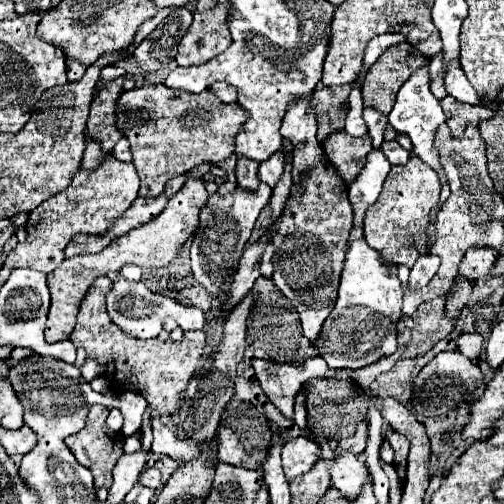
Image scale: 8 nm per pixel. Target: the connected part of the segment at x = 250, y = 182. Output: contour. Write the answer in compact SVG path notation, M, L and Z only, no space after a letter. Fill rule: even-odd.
M239 157L239 161L237 161L237 183L239 183L239 187L249 189L249 191L255 191L257 189L257 185L259 185L257 167L259 165L255 161L245 159L245 157Z

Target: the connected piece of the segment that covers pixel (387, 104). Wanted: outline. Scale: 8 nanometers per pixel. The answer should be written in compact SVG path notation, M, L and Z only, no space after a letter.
M403 41L389 47L367 71L363 81L363 103L387 115L393 109L395 95L401 85L425 65L429 65L429 59L411 43Z

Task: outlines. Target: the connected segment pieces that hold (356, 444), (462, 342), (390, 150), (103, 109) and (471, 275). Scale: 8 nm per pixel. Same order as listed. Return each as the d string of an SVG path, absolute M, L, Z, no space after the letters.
M361 423L359 429L357 429L357 433L355 433L353 437L339 441L335 454L337 455L342 450L350 451L355 455L363 453L365 450L365 443L367 443L367 429L369 429L367 423Z
M463 333L459 337L457 345L459 345L459 353L463 353L465 357L469 357L469 359L475 361L475 359L479 359L481 349L483 349L483 337L481 335L475 335L475 333L471 333L471 335Z
M383 141L381 149L383 149L383 153L387 155L387 159L389 159L393 165L403 165L403 163L407 163L407 159L409 159L409 153L407 153L397 141Z
M119 77L99 93L99 97L93 99L89 119L87 119L87 131L93 139L99 139L105 149L113 149L113 145L123 137L115 127L115 101L119 99L121 83L125 77Z
M469 249L467 257L463 257L463 265L459 265L459 275L471 281L477 281L479 277L487 277L497 261L497 253L491 253L491 249Z

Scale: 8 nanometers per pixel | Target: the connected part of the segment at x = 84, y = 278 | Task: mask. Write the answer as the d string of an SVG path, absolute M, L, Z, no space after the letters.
M189 179L185 183L185 187L175 197L171 197L165 211L155 221L141 225L139 229L133 229L131 233L119 237L119 241L111 243L97 255L79 255L79 257L65 259L55 271L51 271L47 275L47 287L51 291L51 309L49 309L47 327L45 327L47 343L57 343L57 341L69 339L69 335L75 327L75 317L79 313L79 305L95 279L105 277L111 271L119 271L123 265L137 265L141 269L169 265L179 255L185 241L197 231L199 213L205 207L205 201L207 201L205 185L201 181Z

